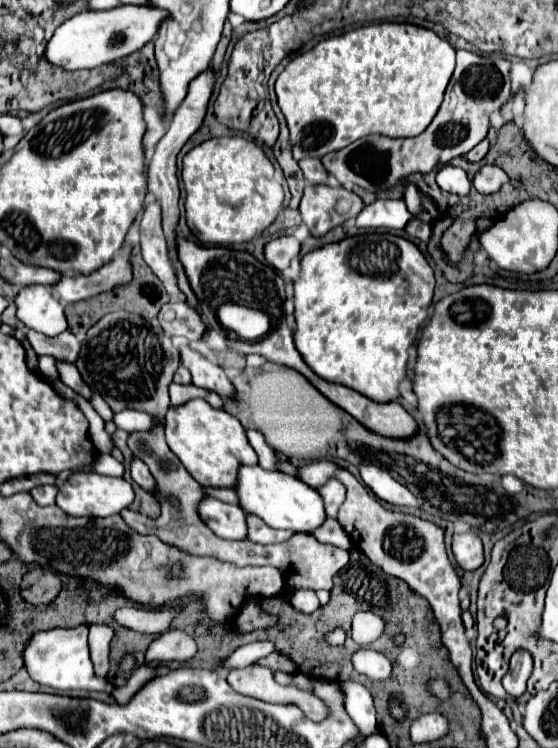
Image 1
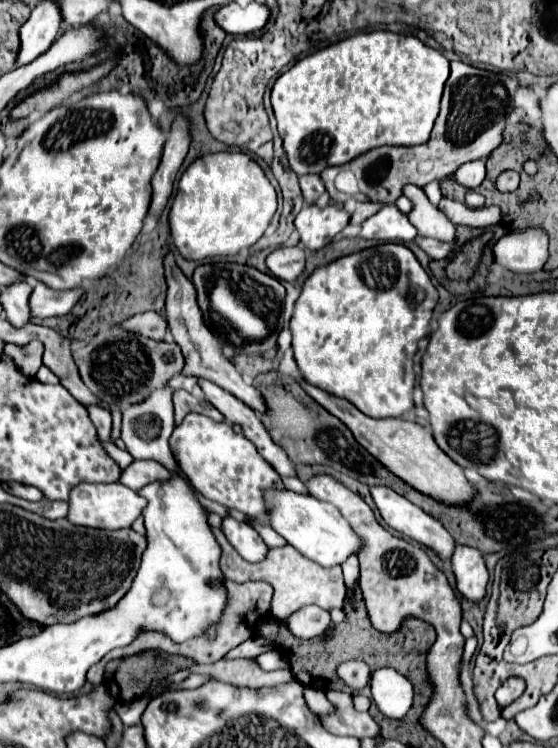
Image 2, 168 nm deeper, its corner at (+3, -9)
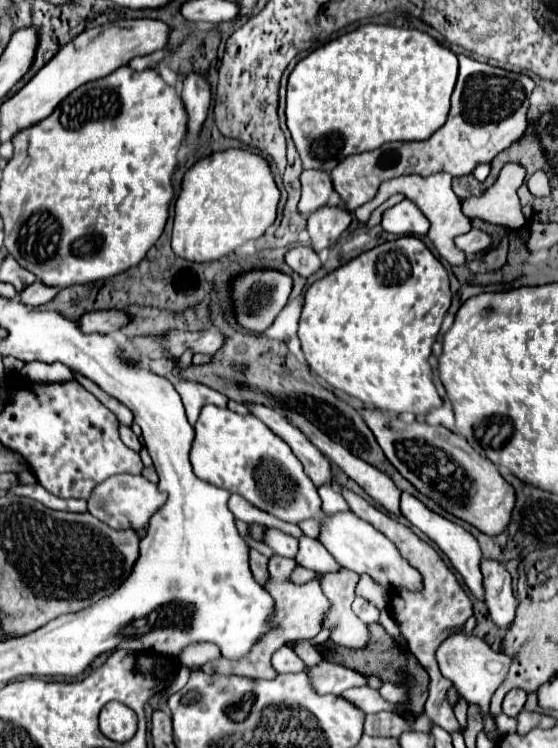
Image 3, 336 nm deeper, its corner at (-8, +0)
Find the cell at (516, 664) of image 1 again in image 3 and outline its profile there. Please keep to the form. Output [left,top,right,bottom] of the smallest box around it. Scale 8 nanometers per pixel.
[503,688,527,716]

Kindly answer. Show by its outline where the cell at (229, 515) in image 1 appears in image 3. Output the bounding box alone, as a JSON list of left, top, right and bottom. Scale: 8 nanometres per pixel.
[265,528,299,558]

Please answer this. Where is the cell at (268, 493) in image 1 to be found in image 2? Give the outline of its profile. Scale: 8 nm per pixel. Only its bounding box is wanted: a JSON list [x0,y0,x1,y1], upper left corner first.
[264,489,360,567]

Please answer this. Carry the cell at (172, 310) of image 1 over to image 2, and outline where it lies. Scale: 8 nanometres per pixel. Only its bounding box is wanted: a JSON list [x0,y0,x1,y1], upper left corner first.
[124,311,168,341]

